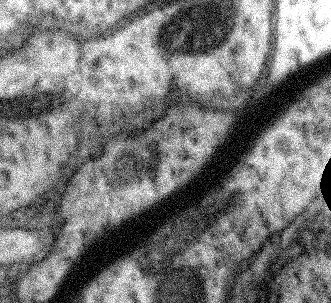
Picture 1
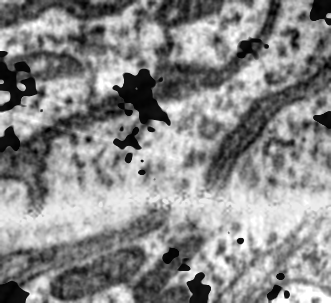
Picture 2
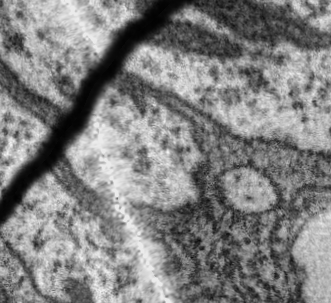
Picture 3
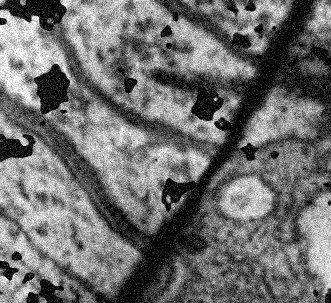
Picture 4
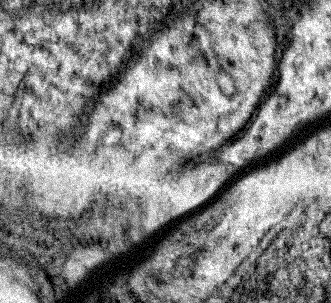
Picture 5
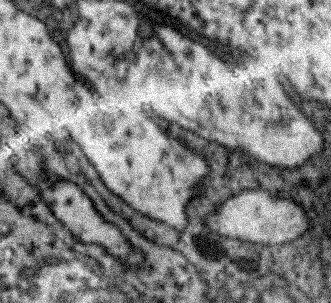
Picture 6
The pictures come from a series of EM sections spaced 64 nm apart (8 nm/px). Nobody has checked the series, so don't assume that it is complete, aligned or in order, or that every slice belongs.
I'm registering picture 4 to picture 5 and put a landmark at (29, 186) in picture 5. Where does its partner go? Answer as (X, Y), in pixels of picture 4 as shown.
(277, 112)

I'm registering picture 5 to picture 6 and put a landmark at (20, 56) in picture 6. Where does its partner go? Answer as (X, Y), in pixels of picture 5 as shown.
(326, 59)

